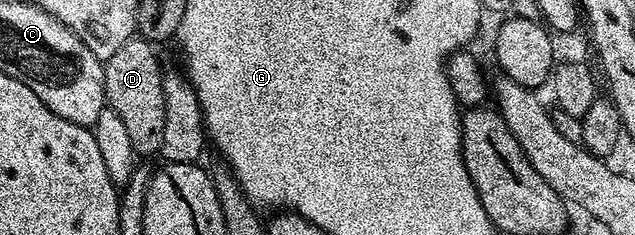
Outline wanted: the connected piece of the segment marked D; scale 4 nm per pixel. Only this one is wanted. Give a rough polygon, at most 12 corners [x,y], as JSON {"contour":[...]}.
{"contour":[[144,38],[105,66],[105,102],[138,157],[160,153],[163,67]]}

